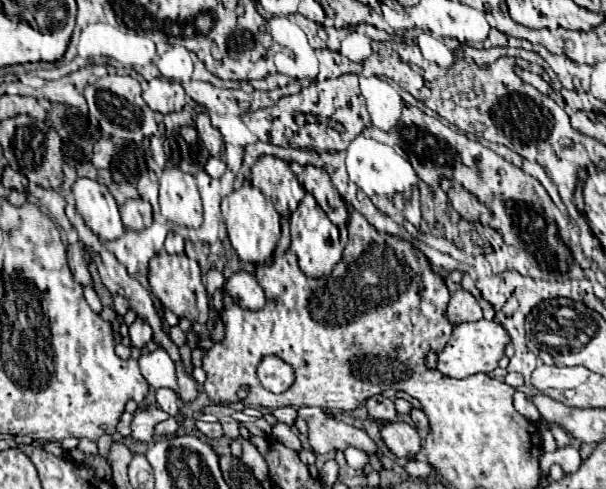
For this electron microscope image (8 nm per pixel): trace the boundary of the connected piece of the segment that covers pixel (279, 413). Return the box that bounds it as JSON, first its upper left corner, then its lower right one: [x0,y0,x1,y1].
[272,407,296,425]

